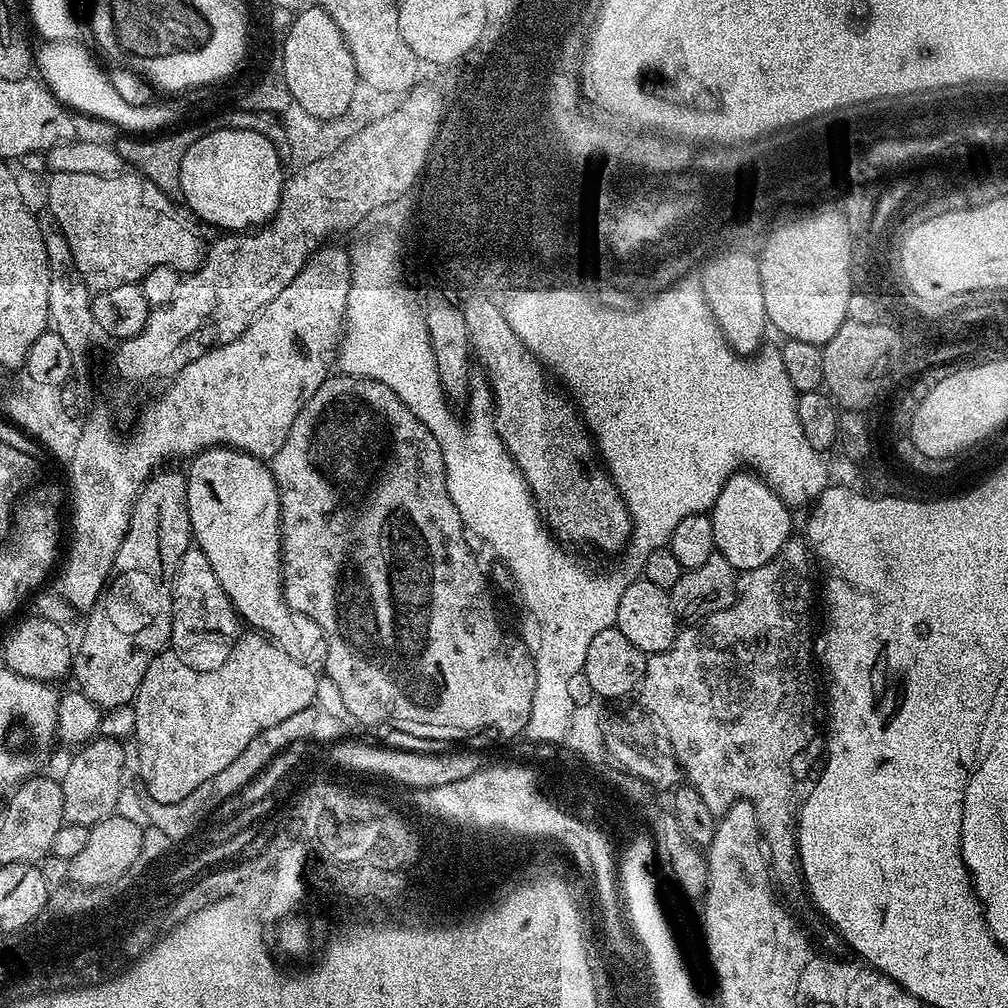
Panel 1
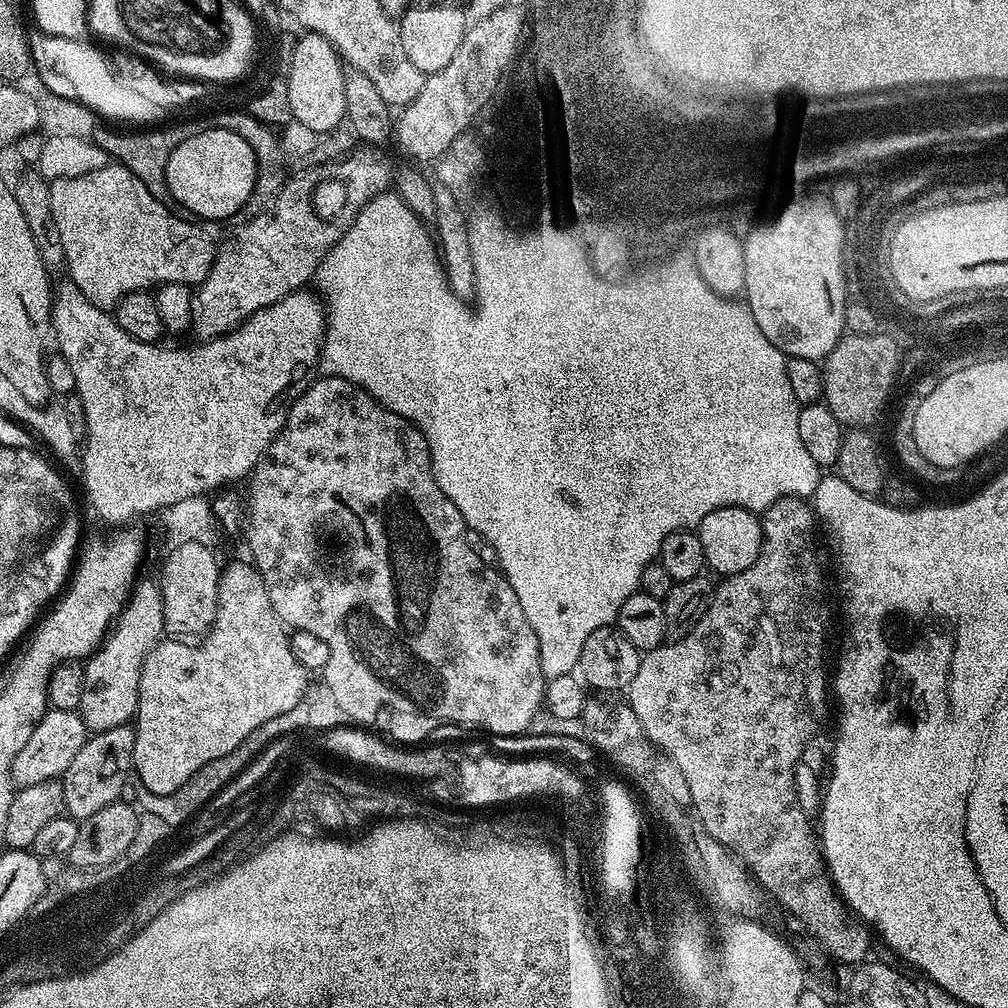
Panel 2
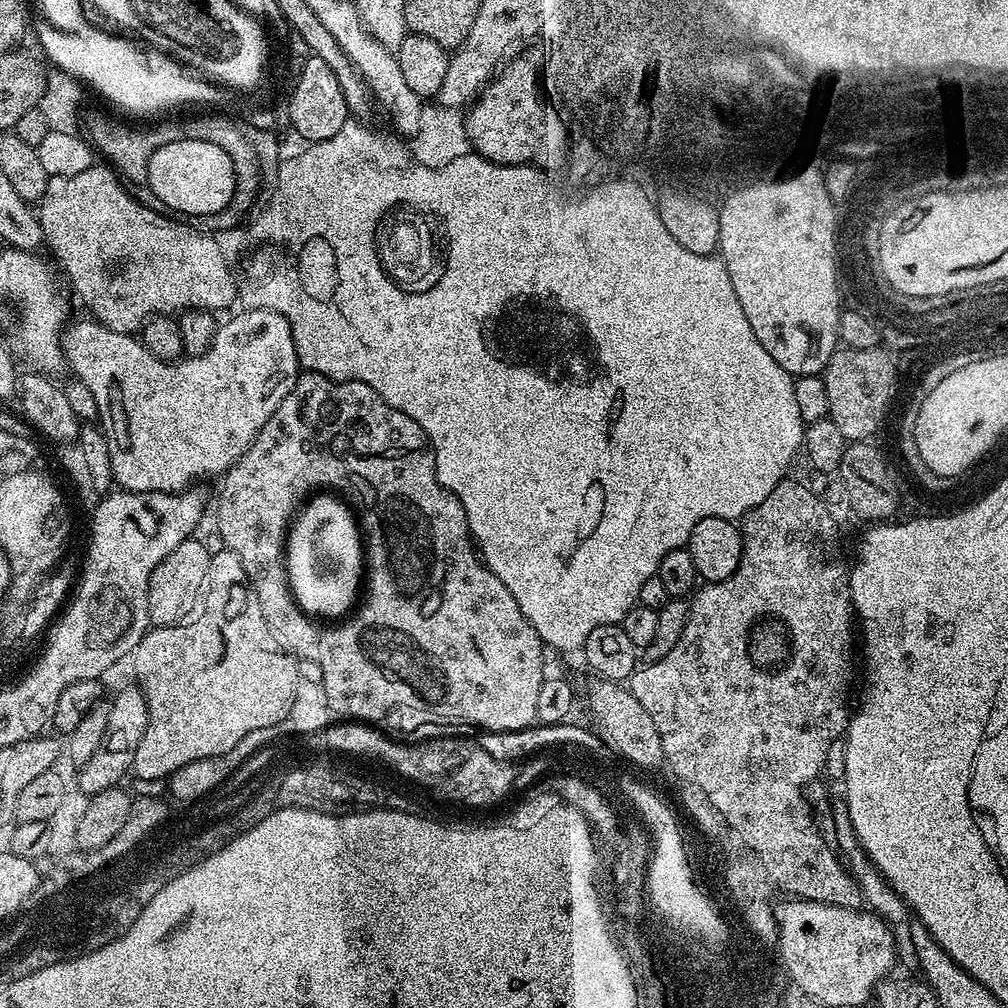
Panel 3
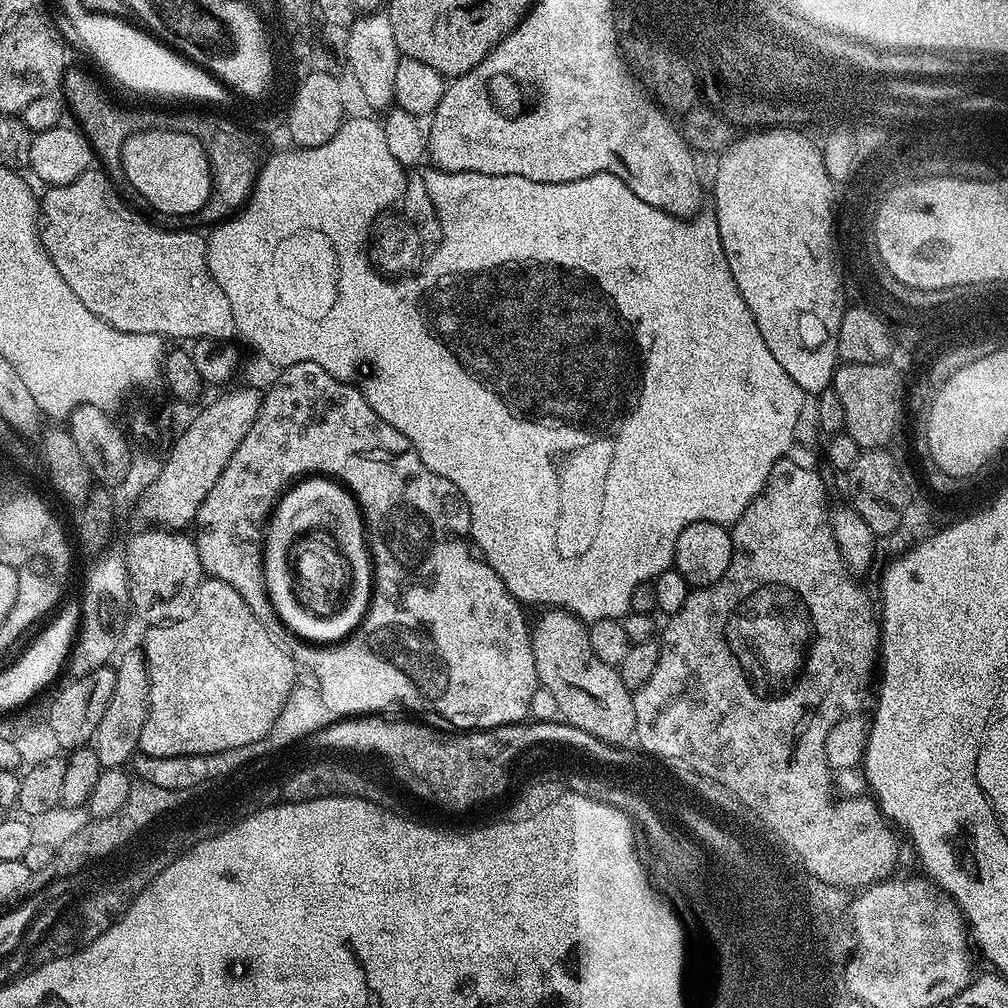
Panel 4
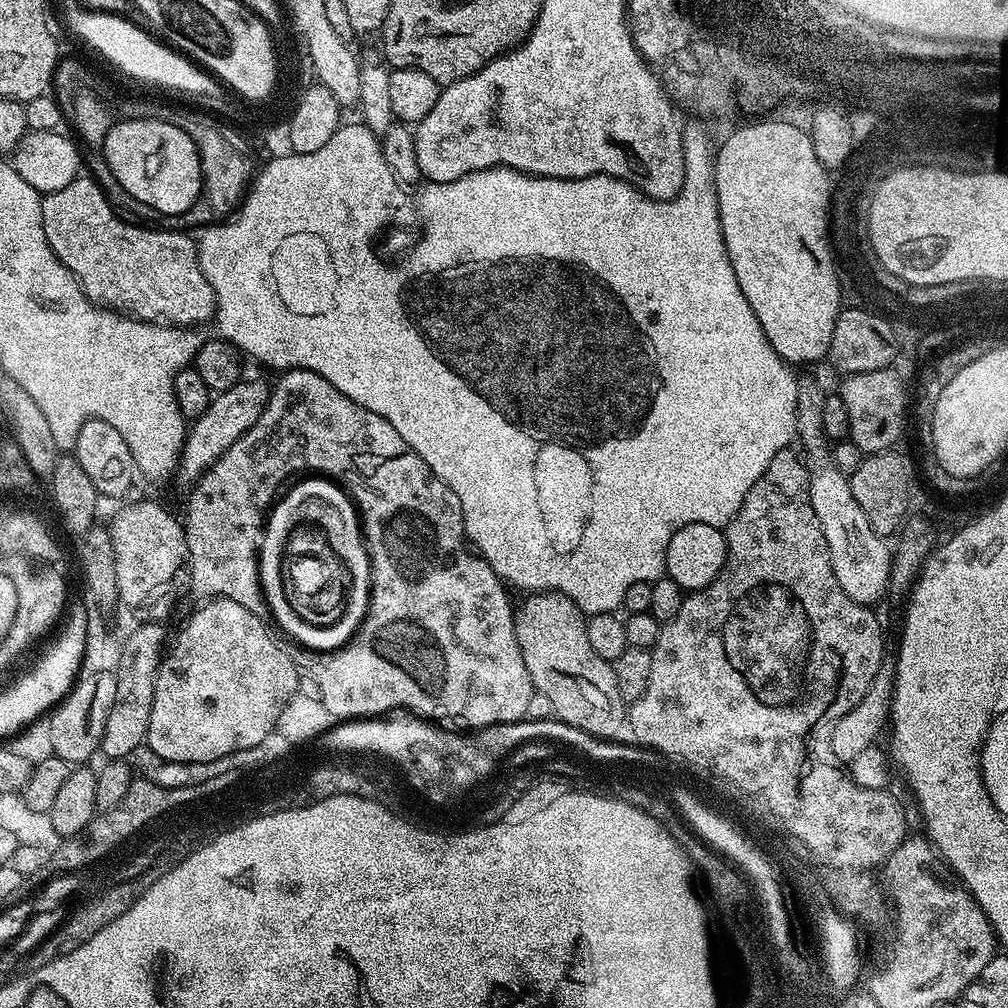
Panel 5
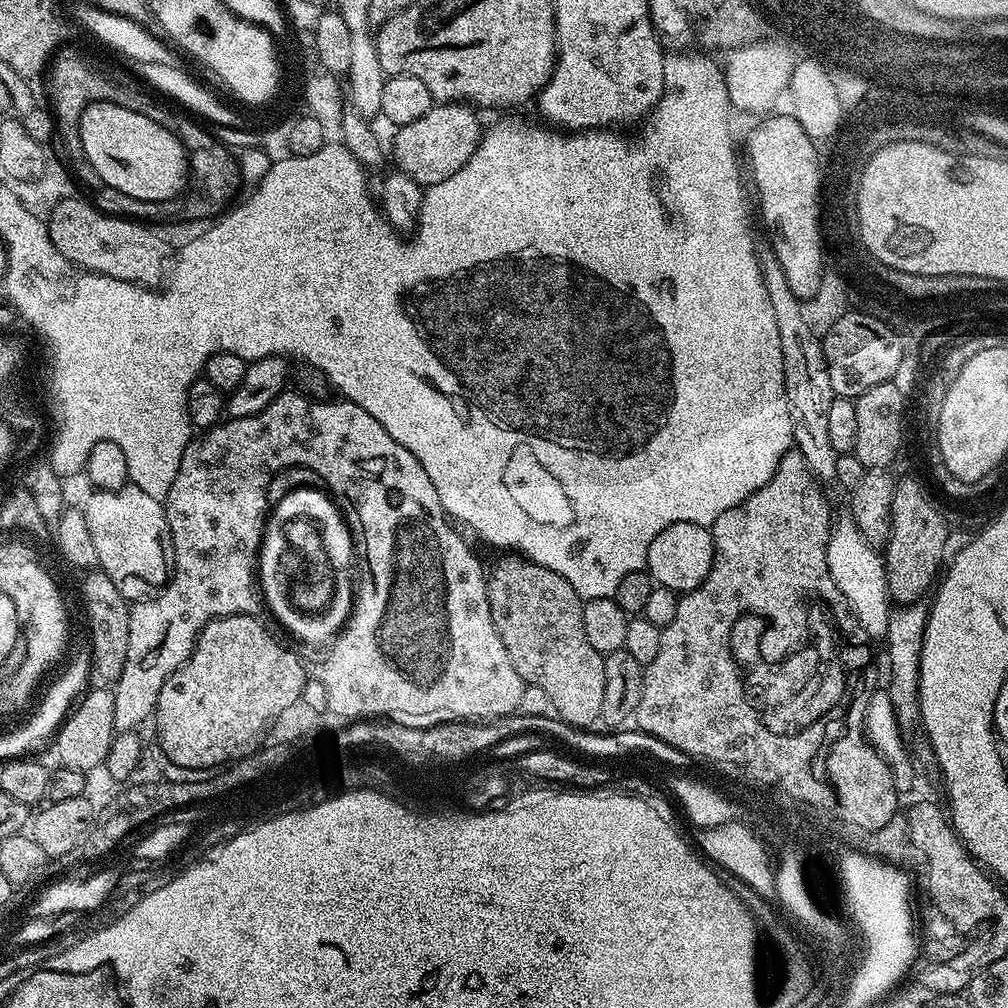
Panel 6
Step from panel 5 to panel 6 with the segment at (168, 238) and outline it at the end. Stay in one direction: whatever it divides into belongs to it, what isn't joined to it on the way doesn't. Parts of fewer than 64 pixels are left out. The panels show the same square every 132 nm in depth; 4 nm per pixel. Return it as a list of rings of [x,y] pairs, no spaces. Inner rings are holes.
[[[71,198],[58,201],[47,213],[46,223],[48,236],[57,250],[71,264],[85,272],[118,278],[141,286],[156,286],[165,279],[170,249],[147,223],[121,215],[108,215],[100,212],[87,199],[84,201]]]

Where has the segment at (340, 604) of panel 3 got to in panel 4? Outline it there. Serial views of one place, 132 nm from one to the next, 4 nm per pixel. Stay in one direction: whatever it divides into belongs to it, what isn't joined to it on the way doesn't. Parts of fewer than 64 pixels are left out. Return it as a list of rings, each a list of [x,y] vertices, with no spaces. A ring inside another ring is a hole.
[[[304,478],[293,483],[280,497],[279,504],[276,505],[271,517],[270,527],[264,537],[264,581],[268,587],[268,593],[272,599],[272,604],[276,608],[276,613],[282,618],[282,622],[290,631],[297,636],[303,636],[309,642],[340,642],[352,635],[360,621],[363,620],[368,605],[372,599],[372,586],[374,583],[374,568],[371,563],[360,558],[354,559],[352,568],[352,578],[356,576],[356,590],[352,594],[352,600],[348,608],[330,620],[324,622],[324,628],[312,628],[312,618],[300,610],[296,604],[294,596],[290,594],[290,582],[286,574],[286,550],[294,534],[300,530],[306,530],[306,534],[312,536],[322,536],[330,538],[334,546],[342,546],[337,539],[339,532],[348,532],[352,528],[352,515],[357,515],[358,505],[351,492],[345,490],[335,479],[332,478]]]

